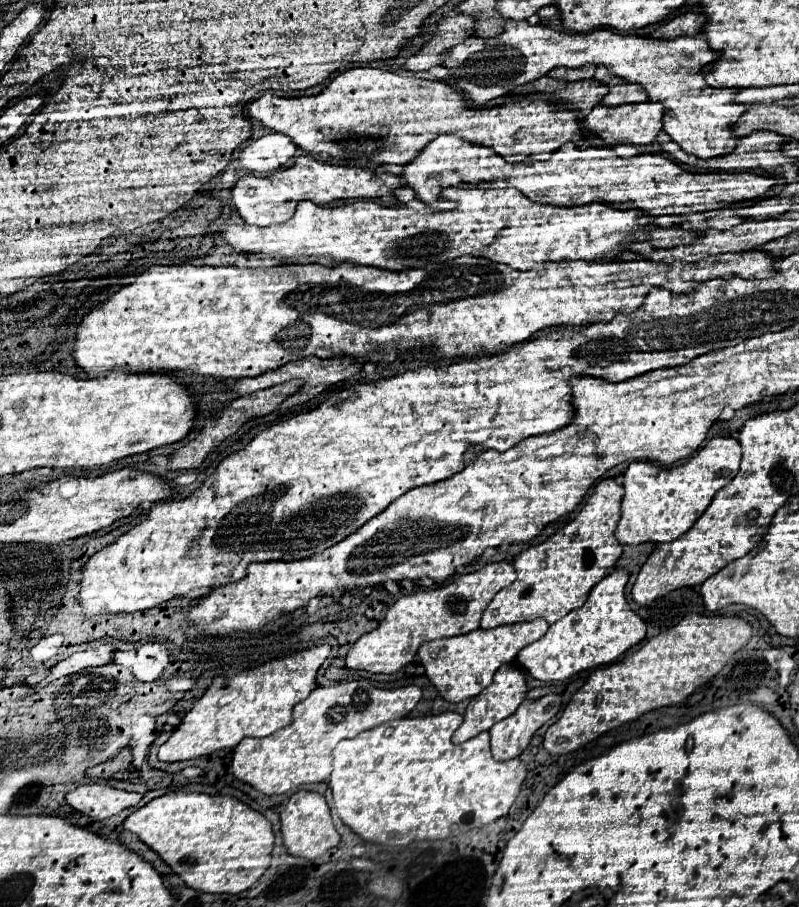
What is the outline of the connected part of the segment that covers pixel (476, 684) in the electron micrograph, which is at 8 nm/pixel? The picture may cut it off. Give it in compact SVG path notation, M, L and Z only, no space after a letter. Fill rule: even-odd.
M535 619L529 623L513 623L513 625L499 625L495 629L475 629L461 637L443 637L435 641L427 641L419 647L417 657L421 665L425 667L425 675L429 681L437 687L439 695L445 701L459 703L465 699L477 697L493 679L495 671L511 663L515 655L531 645L533 641L541 639L549 629L549 623L545 619Z

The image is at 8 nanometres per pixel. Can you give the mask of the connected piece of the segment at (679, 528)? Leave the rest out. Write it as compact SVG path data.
M713 437L701 451L697 451L685 463L673 465L673 467L661 467L649 461L633 461L623 475L625 497L623 497L623 515L615 531L617 541L621 545L639 545L647 541L669 543L679 539L703 515L713 495L735 479L735 475L739 473L739 463L741 463L741 445L737 439L731 439L731 437Z

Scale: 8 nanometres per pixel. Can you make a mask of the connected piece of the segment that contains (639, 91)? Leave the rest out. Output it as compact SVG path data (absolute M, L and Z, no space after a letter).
M619 83L609 86L609 95L601 103L608 107L617 107L629 103L645 103L649 101L647 91L635 83Z

